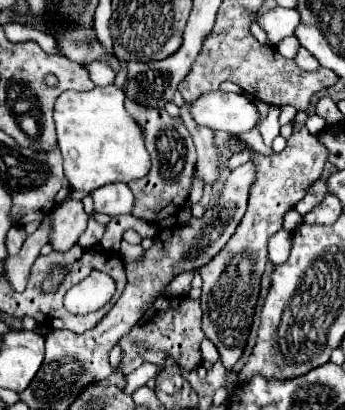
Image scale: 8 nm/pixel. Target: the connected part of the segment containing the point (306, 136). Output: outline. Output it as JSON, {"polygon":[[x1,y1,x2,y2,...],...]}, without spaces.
{"polygon":[[299,122,293,124,293,134,283,152,261,156,251,150,251,154,251,162,255,164,255,182,249,190,247,212,225,248,199,270,203,278,203,332,217,346,221,362,227,370,237,364,247,346,261,290,261,276,267,264,267,240,283,228,285,212,289,212,303,198,303,194,307,194,309,186,319,180,323,164,327,162,327,148,317,140,317,136,307,132,305,124]]}

